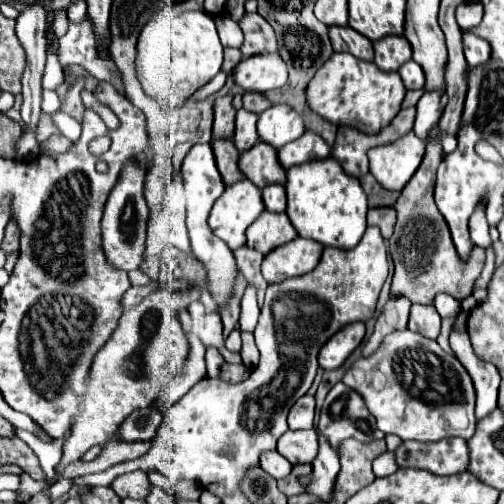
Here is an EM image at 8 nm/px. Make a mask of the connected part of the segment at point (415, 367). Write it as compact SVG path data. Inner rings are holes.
M404 330L386 336L372 356L358 358L350 366L342 382L362 394L384 434L396 434L402 440L436 442L452 436L468 440L476 432L476 392L470 374L454 354L444 352L436 340L424 338L422 334ZM452 406L464 406L468 418L466 428L452 428L446 420L444 412Z

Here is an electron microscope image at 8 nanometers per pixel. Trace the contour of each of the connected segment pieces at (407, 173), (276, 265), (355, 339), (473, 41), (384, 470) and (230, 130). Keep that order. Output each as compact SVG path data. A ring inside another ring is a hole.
M408 132L392 144L376 146L368 152L370 174L374 174L374 178L386 190L400 192L420 166L424 148L426 142L420 140L414 132Z
M294 238L288 244L274 248L270 254L264 256L262 262L262 276L266 282L284 282L294 276L302 276L316 268L324 246L316 240L308 238Z
M354 322L338 330L320 350L318 362L324 370L336 370L364 338L364 322Z
M470 32L464 34L464 54L468 66L478 66L490 58L490 44Z
M384 452L384 454L380 454L380 456L373 461L372 469L378 478L380 478L380 476L390 476L394 474L394 472L398 470L394 452Z
M226 94L224 98L216 98L214 102L214 138L232 138L234 134L234 114L236 108L232 104L232 94Z

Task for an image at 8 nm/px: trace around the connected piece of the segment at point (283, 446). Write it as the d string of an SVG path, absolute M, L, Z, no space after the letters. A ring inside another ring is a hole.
M288 430L278 440L278 452L292 464L312 462L318 454L318 434L310 430Z

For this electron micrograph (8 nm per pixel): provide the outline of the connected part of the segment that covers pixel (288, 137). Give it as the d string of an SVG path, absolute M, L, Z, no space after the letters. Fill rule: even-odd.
M286 104L270 106L258 118L260 140L274 146L274 148L280 148L280 146L300 138L300 134L304 130L306 128L304 128L302 116Z

